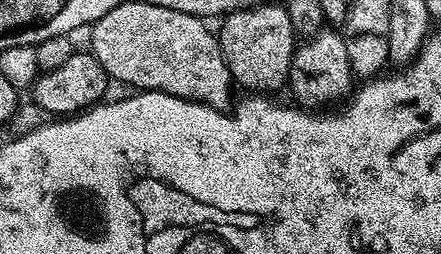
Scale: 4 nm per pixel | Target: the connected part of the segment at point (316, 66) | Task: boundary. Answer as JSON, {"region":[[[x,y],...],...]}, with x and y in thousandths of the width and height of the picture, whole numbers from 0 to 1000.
{"region":[[[726,114],[717,138],[689,150],[671,181],[660,244],[658,343],[669,370],[667,402],[689,429],[732,429],[785,394],[798,370],[800,299],[791,209],[782,209],[782,161],[766,118]]]}

